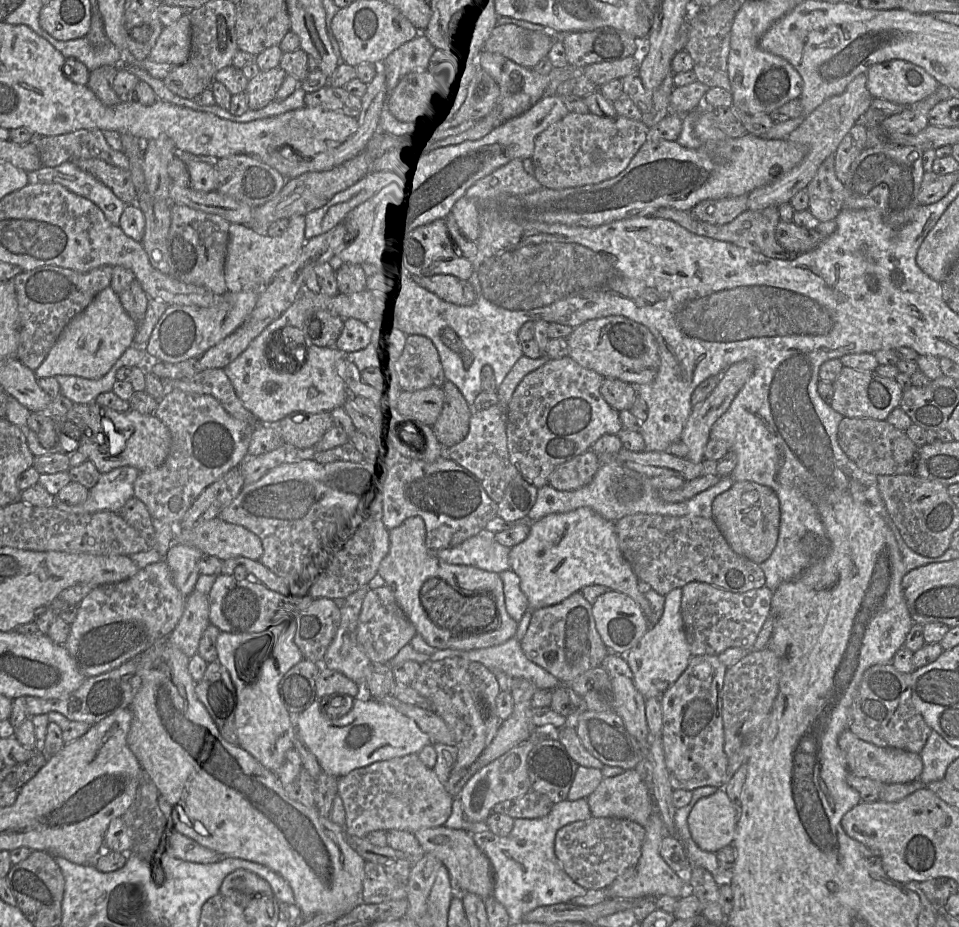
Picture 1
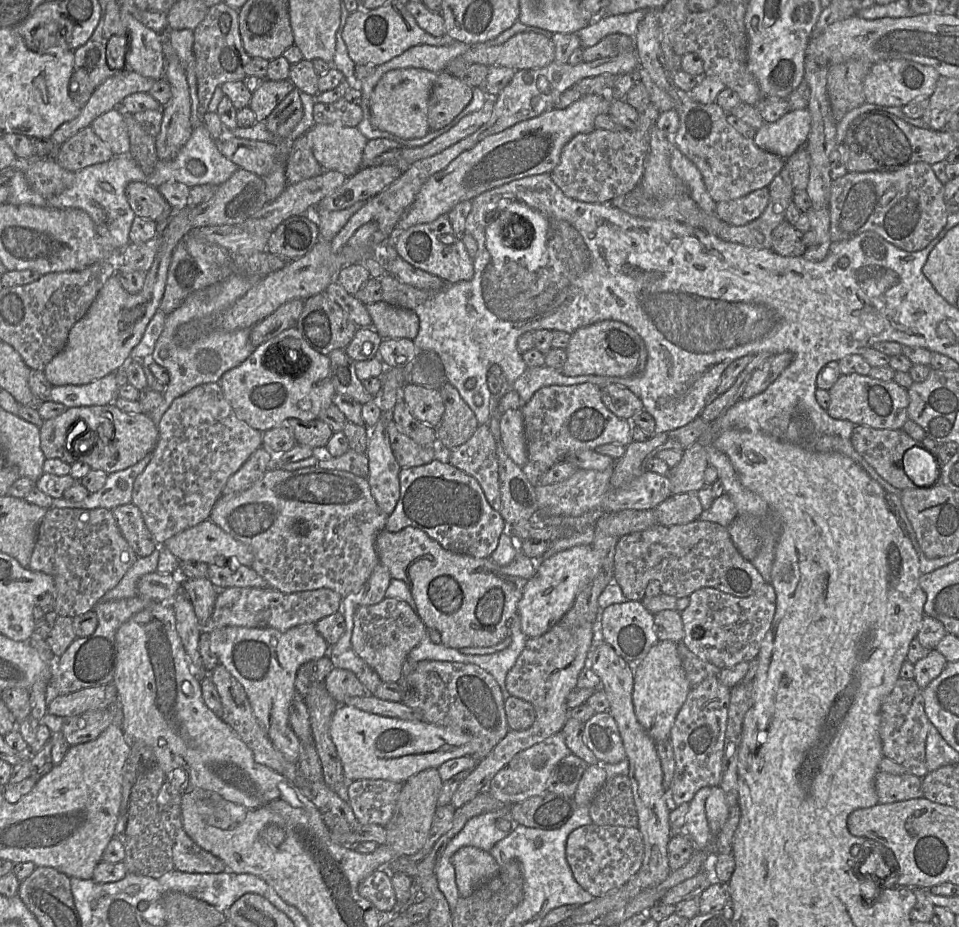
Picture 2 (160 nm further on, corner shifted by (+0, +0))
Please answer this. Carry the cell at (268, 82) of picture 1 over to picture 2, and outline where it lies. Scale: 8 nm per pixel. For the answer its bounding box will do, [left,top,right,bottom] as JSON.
[249,78,294,122]

